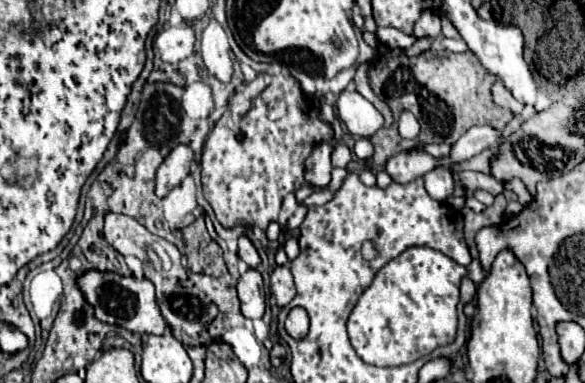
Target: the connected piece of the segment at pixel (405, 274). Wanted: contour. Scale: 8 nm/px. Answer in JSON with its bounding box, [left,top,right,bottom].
[347,246,467,366]

